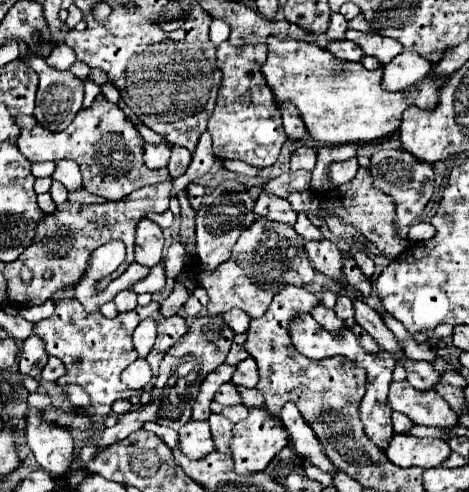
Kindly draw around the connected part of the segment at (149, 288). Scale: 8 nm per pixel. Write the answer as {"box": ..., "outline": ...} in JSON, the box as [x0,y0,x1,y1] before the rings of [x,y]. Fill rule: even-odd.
{"box":[133,264,165,294],"outline":[[[157,264],[157,266],[153,266],[149,270],[149,274],[141,282],[133,284],[133,290],[137,294],[143,294],[143,292],[151,292],[153,294],[153,292],[159,292],[163,286],[165,286],[165,270],[163,270],[161,264]]]}

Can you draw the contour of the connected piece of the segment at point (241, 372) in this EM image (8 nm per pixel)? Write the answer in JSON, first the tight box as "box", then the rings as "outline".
{"box":[233,356,259,388],"outline":[[[251,356],[237,364],[237,370],[233,374],[233,384],[243,384],[243,386],[249,386],[249,388],[255,388],[257,380],[259,380],[257,364],[255,364],[255,360]]]}

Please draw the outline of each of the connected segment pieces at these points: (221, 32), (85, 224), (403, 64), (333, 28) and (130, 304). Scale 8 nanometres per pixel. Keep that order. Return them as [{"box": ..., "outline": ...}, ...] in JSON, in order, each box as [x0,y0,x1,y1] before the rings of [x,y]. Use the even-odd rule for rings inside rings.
[{"box":[209,20,229,46],"outline":[[[213,20],[211,22],[211,32],[209,32],[209,36],[211,36],[211,42],[217,46],[217,44],[221,44],[223,40],[227,40],[227,36],[229,36],[229,26],[225,26],[225,22],[223,20]]]},{"box":[3,180,171,308],"outline":[[[171,180],[145,186],[133,194],[129,194],[123,200],[117,202],[103,202],[103,204],[91,204],[87,208],[67,208],[59,206],[55,214],[47,216],[37,226],[35,242],[21,254],[15,262],[5,264],[3,276],[7,280],[7,294],[11,298],[11,306],[23,308],[23,306],[37,306],[43,304],[53,296],[53,292],[77,282],[87,266],[87,258],[97,246],[103,246],[111,240],[121,240],[127,246],[127,258],[123,266],[117,270],[117,274],[125,272],[125,268],[133,262],[133,244],[135,244],[135,226],[139,220],[143,220],[149,212],[165,212],[169,210],[171,200]],[[27,266],[33,270],[33,280],[25,284],[19,278],[21,268]],[[45,270],[53,270],[51,278],[45,278]]]},{"box":[383,48,433,90],"outline":[[[405,48],[385,66],[383,86],[385,86],[385,90],[401,90],[401,88],[411,86],[417,80],[425,78],[431,68],[433,68],[433,64],[429,60],[421,58],[415,50]]]},{"box":[327,12,347,40],"outline":[[[335,12],[331,14],[331,20],[329,20],[329,28],[327,28],[327,38],[331,40],[343,40],[345,38],[345,32],[347,32],[347,20],[343,18],[343,14]]]},{"box":[113,290,137,312],"outline":[[[121,290],[113,302],[117,304],[119,312],[129,312],[137,306],[137,294],[133,290]]]}]

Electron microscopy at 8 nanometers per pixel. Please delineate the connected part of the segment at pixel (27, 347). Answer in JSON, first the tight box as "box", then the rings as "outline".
{"box":[19,334,47,378],"outline":[[[31,334],[21,350],[21,358],[19,358],[19,372],[23,376],[31,376],[31,378],[39,378],[43,366],[47,364],[47,352],[45,352],[45,344],[41,338],[37,338],[35,334]]]}

